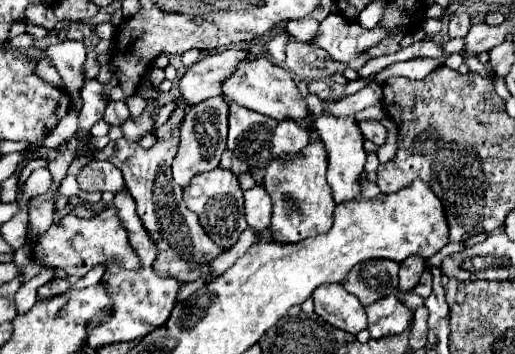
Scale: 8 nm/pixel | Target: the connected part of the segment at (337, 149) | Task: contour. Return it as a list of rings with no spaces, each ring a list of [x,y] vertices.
[[[320,116],[314,122],[314,128],[318,136],[322,138],[326,150],[328,150],[328,184],[334,194],[334,202],[346,202],[354,200],[360,194],[360,174],[364,172],[366,164],[366,150],[364,150],[364,136],[360,134],[354,118],[332,118],[332,116]]]

